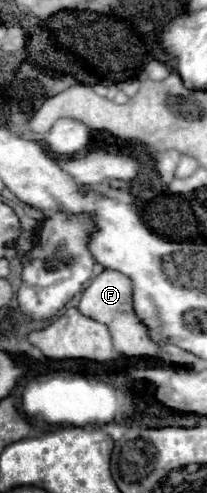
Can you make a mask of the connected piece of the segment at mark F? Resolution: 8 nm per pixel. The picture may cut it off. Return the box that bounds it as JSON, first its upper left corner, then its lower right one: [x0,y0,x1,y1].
[79,270,167,360]

